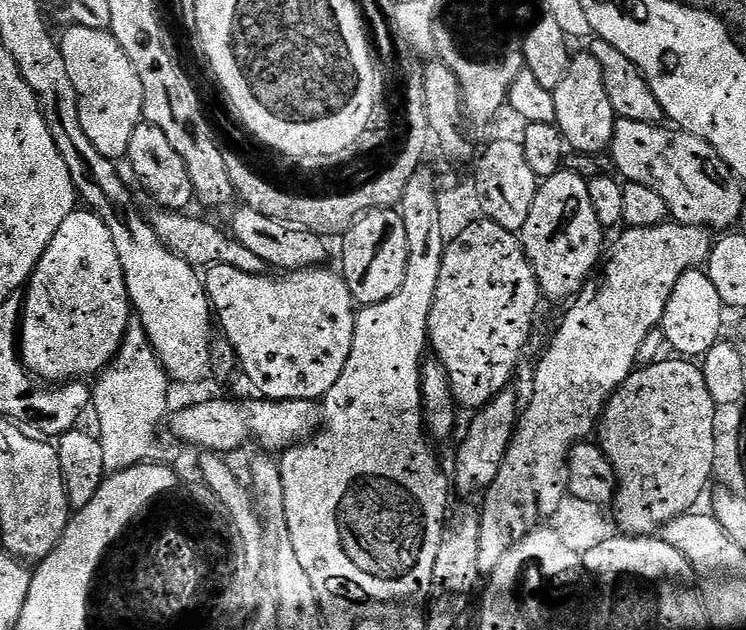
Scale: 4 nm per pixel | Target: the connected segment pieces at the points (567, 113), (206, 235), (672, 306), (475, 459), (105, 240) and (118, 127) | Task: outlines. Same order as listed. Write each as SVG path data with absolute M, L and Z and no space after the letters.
M584 50L568 61L566 78L552 93L556 111L556 127L564 135L564 143L574 152L604 152L612 143L614 126L617 122L614 106L610 106L610 94L606 92L606 82L602 66L591 51Z
M156 210L156 213L151 213L150 216L150 223L160 241L178 258L182 258L186 263L200 270L207 269L214 264L225 264L226 266L234 266L246 274L269 275L268 264L262 262L262 258L258 258L258 254L246 250L246 246L242 246L242 242L238 242L225 229L223 232L222 229L215 228L208 220L199 220L196 216L188 215L184 212Z
M692 269L678 278L670 301L667 303L661 320L661 328L665 333L667 345L684 358L702 358L720 342L720 332L724 324L726 306L721 301L714 282L710 281L707 271Z
M512 390L499 392L489 404L484 405L475 413L476 416L468 424L468 433L464 436L464 441L460 444L460 449L456 452L456 480L454 476L454 488L460 492L476 492L487 489L489 484L494 482L494 478L498 478L498 470L502 470L502 462L508 453L508 447L512 444L512 436L516 433L518 423L518 408L516 412L516 404L518 405L517 393Z
M91 210L72 212L70 218L58 226L58 234L50 238L50 246L46 246L46 254L42 254L23 293L18 337L21 360L33 376L44 382L95 377L115 360L130 327L128 319L133 319L133 316L124 267L118 258L114 238L110 230L106 230L106 222Z
M72 24L58 40L60 53L66 62L66 71L80 99L82 130L94 142L94 150L110 161L127 157L130 138L144 120L144 87L138 70L130 62L126 50L108 30L90 30L81 24Z

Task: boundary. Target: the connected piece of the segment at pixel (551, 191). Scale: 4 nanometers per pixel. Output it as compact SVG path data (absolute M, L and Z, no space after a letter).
M567 170L545 179L520 231L524 252L535 270L541 293L554 300L568 300L579 295L603 259L604 236L605 229L591 205L588 181Z

